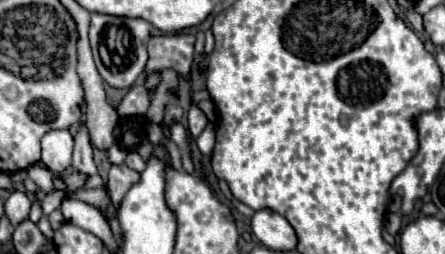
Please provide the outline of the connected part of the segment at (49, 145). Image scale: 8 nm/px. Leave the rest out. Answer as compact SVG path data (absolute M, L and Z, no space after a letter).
M69 130L47 132L41 140L41 162L51 170L53 176L61 176L71 166L73 138Z

